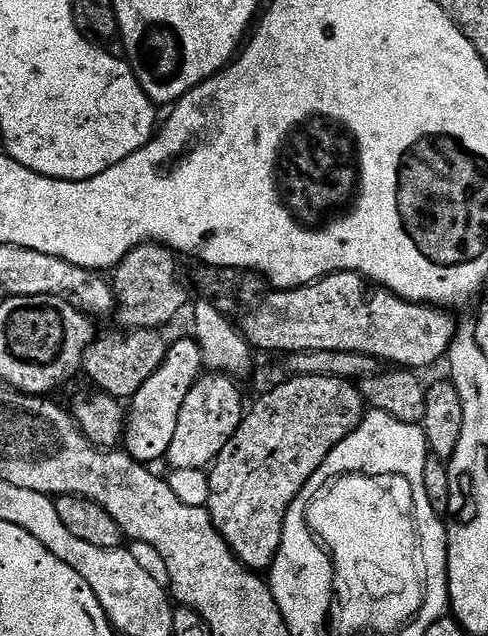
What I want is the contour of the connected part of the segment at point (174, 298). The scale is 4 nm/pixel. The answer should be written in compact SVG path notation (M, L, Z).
M147 242L143 246L133 248L127 253L119 265L114 267L113 289L115 291L114 317L119 317L119 322L124 331L129 330L157 330L162 331L183 309L187 306L187 290L179 279L179 262L174 250L160 246L157 242Z

